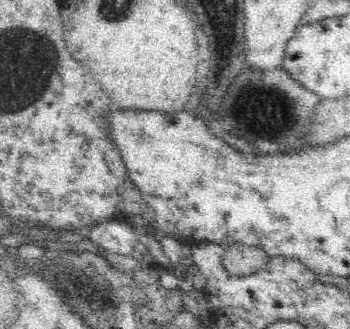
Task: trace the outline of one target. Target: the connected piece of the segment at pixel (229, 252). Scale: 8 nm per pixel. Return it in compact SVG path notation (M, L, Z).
M233 243L223 249L221 264L231 275L248 276L260 272L272 258L261 247Z

